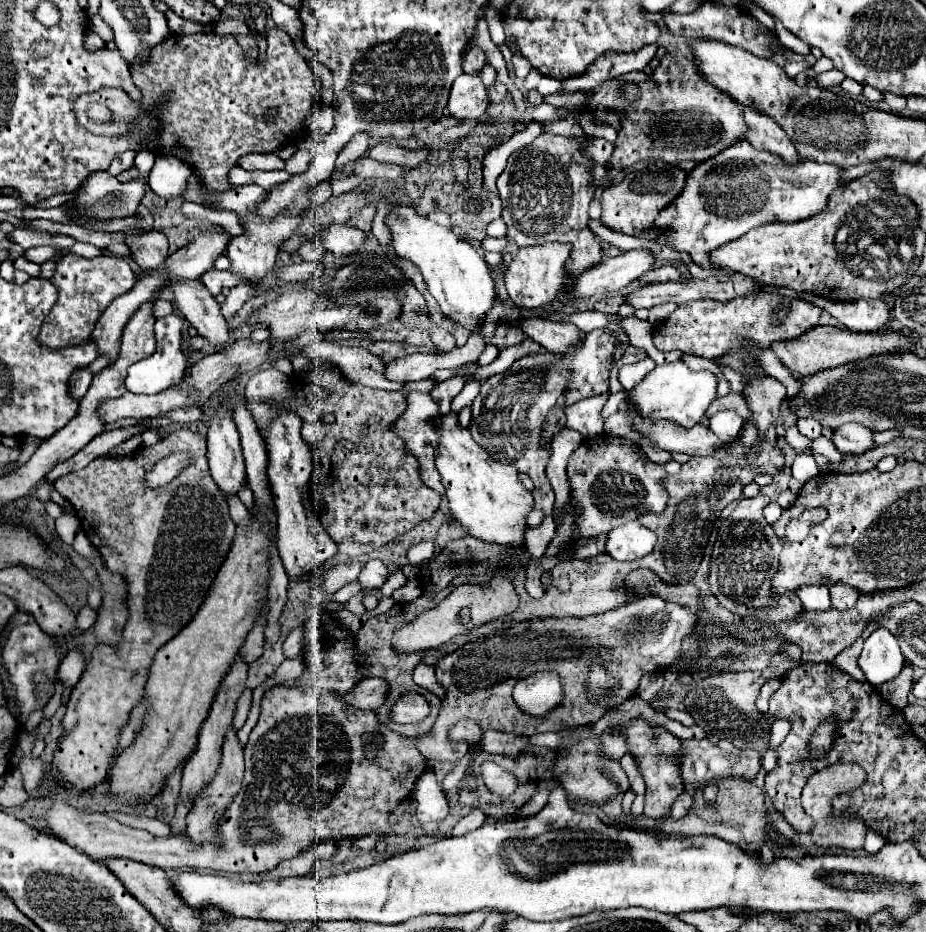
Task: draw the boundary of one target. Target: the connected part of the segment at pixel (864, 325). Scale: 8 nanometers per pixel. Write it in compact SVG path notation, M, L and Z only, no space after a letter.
M803 292L803 300L827 310L839 324L853 332L877 332L889 322L889 306L881 300L827 300Z

